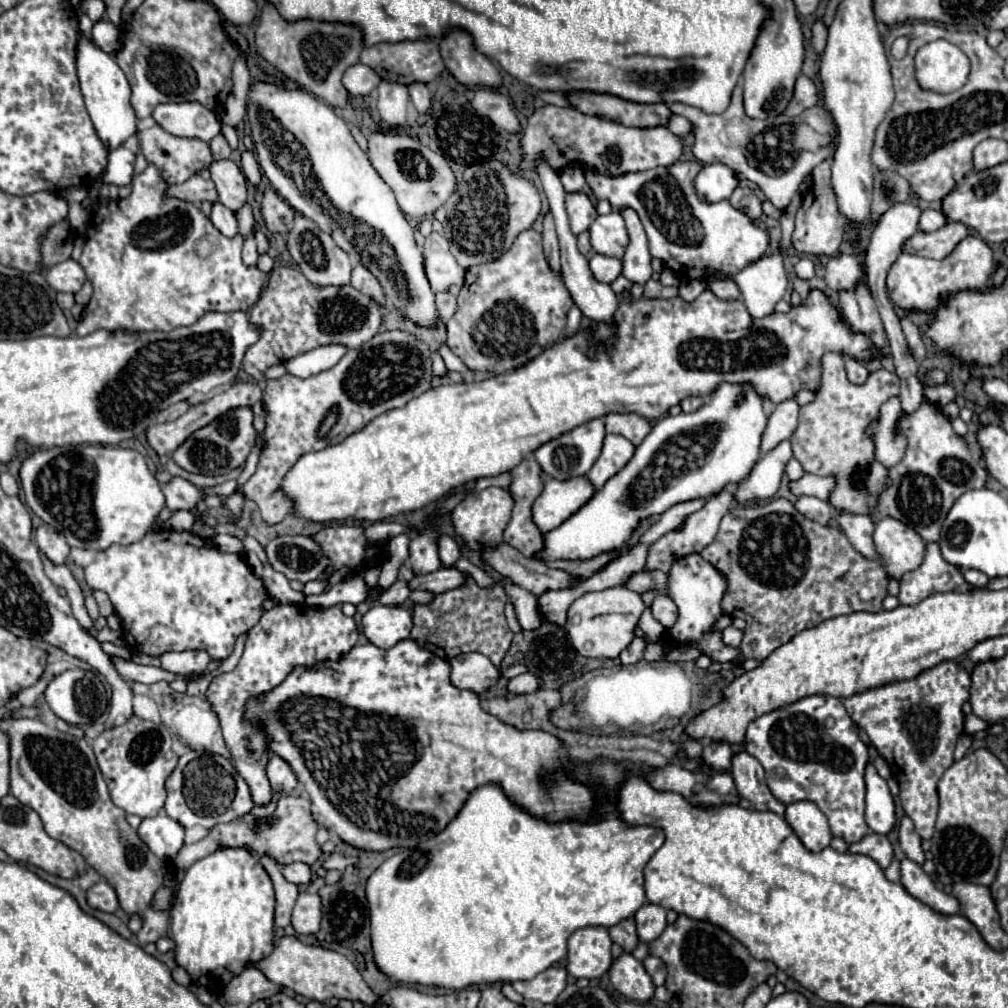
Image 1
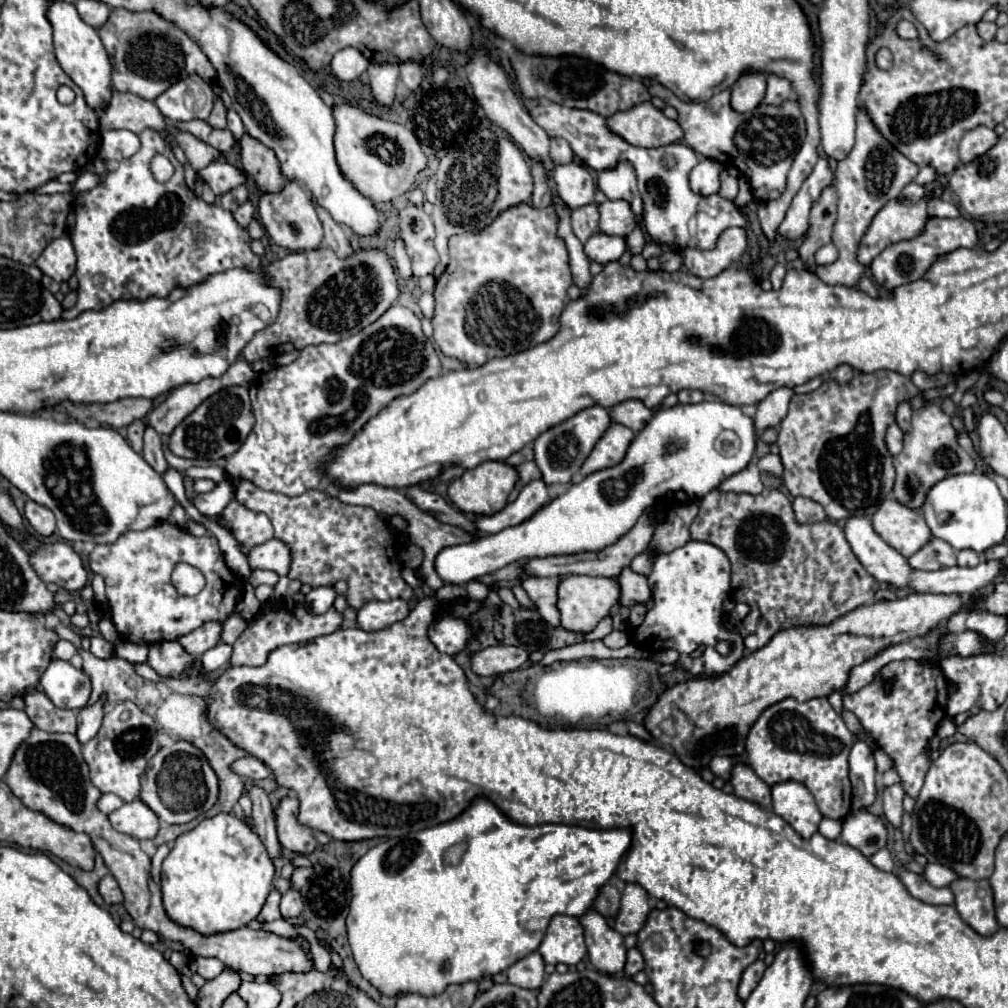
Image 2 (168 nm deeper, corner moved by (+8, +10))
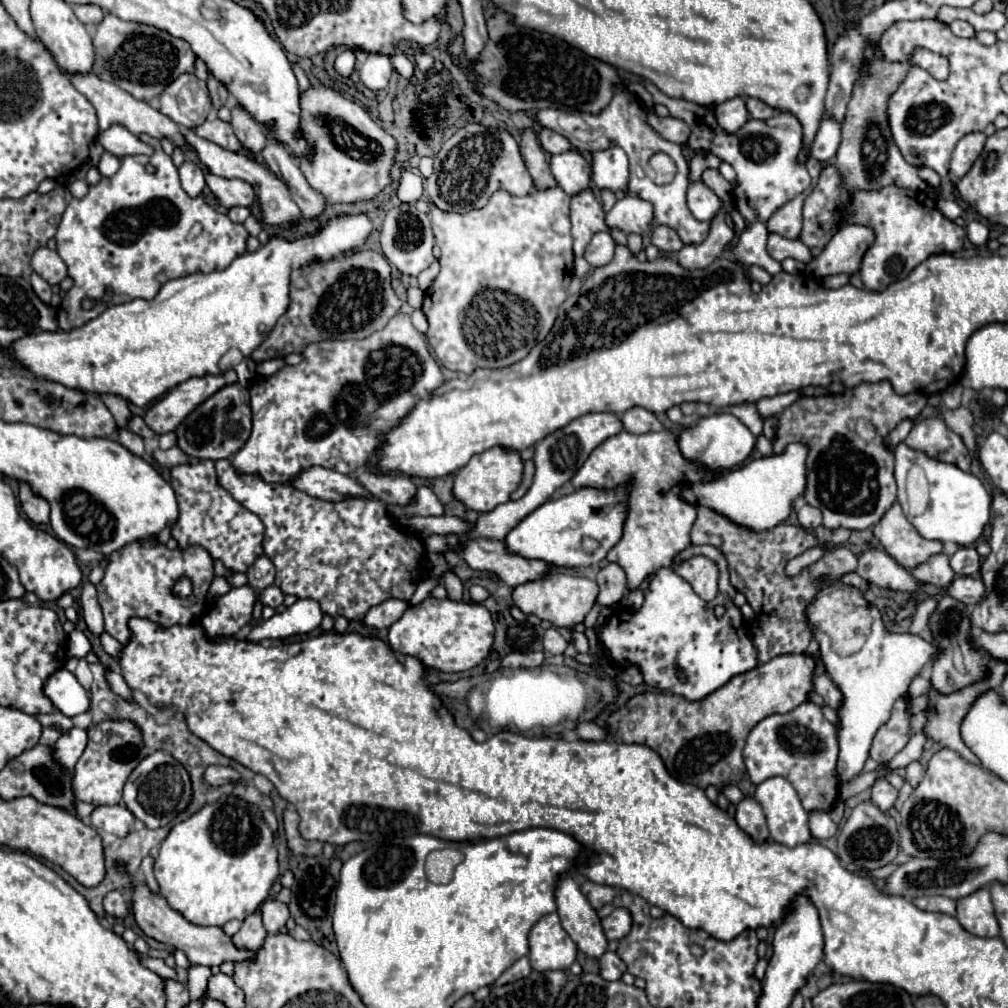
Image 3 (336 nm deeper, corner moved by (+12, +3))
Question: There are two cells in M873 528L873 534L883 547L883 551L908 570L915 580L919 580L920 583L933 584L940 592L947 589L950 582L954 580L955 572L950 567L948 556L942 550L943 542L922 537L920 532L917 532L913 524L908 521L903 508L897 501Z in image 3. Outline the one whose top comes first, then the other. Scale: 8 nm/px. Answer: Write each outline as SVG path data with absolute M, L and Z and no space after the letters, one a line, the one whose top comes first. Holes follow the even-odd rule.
M897 501L873 528L883 551L909 572L927 562L931 556L943 552L943 542L922 537Z
M944 552L931 556L927 562L911 569L911 575L920 583L929 583L936 586L939 591L947 589L950 582L954 580L955 572L949 564L949 558Z

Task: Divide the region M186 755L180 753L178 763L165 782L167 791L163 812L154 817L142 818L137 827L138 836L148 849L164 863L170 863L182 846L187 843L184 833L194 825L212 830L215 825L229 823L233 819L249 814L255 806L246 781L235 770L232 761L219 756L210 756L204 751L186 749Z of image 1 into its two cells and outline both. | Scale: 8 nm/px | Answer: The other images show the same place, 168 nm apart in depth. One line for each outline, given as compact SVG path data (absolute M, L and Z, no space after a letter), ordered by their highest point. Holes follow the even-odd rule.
M186 749L186 755L180 753L178 763L165 782L167 791L163 812L176 820L186 830L194 825L212 830L215 825L229 823L233 819L249 814L255 806L246 781L235 770L232 761L219 756L210 756L204 751Z
M165 812L142 818L137 832L148 849L164 863L170 863L187 843L187 839L184 839L187 830Z

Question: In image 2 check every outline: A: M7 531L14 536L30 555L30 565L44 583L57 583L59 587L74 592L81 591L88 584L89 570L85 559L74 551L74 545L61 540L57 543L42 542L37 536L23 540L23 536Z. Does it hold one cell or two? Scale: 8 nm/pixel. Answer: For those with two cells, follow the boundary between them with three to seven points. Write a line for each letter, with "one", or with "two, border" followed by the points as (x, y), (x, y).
A: one

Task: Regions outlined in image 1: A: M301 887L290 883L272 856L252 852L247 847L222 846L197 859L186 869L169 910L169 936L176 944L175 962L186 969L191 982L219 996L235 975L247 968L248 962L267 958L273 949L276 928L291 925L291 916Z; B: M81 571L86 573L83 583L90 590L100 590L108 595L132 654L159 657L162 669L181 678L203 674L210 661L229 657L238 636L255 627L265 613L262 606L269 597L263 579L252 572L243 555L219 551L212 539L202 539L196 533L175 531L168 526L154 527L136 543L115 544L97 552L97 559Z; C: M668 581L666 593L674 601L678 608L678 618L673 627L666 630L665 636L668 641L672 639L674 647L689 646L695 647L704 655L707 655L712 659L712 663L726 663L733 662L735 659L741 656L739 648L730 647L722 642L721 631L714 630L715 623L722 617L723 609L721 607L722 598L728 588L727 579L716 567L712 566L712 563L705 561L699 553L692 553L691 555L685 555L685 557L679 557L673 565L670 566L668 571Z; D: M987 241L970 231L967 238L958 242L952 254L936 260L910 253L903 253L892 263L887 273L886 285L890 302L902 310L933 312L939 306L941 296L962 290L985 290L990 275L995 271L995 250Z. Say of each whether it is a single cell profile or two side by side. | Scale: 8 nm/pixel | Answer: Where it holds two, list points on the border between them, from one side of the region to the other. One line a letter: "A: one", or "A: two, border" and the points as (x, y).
A: two, border (259, 856), (259, 863), (266, 871), (274, 892), (273, 925), (275, 928)
B: two, border (159, 657), (169, 650), (202, 649), (212, 659)
C: one
D: one

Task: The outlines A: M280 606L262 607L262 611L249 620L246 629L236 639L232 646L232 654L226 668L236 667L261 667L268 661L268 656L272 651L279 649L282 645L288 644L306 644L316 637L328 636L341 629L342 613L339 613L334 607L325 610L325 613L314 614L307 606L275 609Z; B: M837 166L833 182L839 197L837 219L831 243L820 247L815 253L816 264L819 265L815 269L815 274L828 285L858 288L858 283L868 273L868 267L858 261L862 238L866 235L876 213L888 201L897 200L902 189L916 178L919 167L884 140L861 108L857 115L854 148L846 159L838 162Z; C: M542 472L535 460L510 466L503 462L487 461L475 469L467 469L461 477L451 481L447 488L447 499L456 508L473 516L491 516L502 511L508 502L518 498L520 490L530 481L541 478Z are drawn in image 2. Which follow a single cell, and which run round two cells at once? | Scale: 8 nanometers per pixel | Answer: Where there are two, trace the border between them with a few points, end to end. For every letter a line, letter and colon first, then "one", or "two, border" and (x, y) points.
A: one
B: two, border (831, 241), (837, 249), (838, 255), (829, 264), (819, 266)
C: two, border (515, 466), (517, 479), (508, 493), (508, 501)

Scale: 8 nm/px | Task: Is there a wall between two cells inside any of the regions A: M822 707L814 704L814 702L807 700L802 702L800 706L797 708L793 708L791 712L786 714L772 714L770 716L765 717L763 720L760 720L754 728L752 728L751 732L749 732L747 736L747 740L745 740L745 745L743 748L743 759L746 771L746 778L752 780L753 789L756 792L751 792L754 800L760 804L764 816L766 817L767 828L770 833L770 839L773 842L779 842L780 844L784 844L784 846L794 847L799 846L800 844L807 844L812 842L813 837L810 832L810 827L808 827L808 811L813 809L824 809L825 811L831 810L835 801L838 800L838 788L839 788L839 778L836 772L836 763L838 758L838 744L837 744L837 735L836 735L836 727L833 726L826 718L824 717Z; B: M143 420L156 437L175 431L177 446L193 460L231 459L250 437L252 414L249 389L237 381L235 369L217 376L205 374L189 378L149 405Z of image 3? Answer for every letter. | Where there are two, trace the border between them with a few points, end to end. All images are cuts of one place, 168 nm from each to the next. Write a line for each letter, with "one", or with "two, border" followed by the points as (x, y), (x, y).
A: two, border (753, 786), (768, 777), (781, 775), (792, 786), (799, 797), (801, 805), (807, 811)
B: two, border (237, 381), (223, 385), (204, 399), (175, 430)

